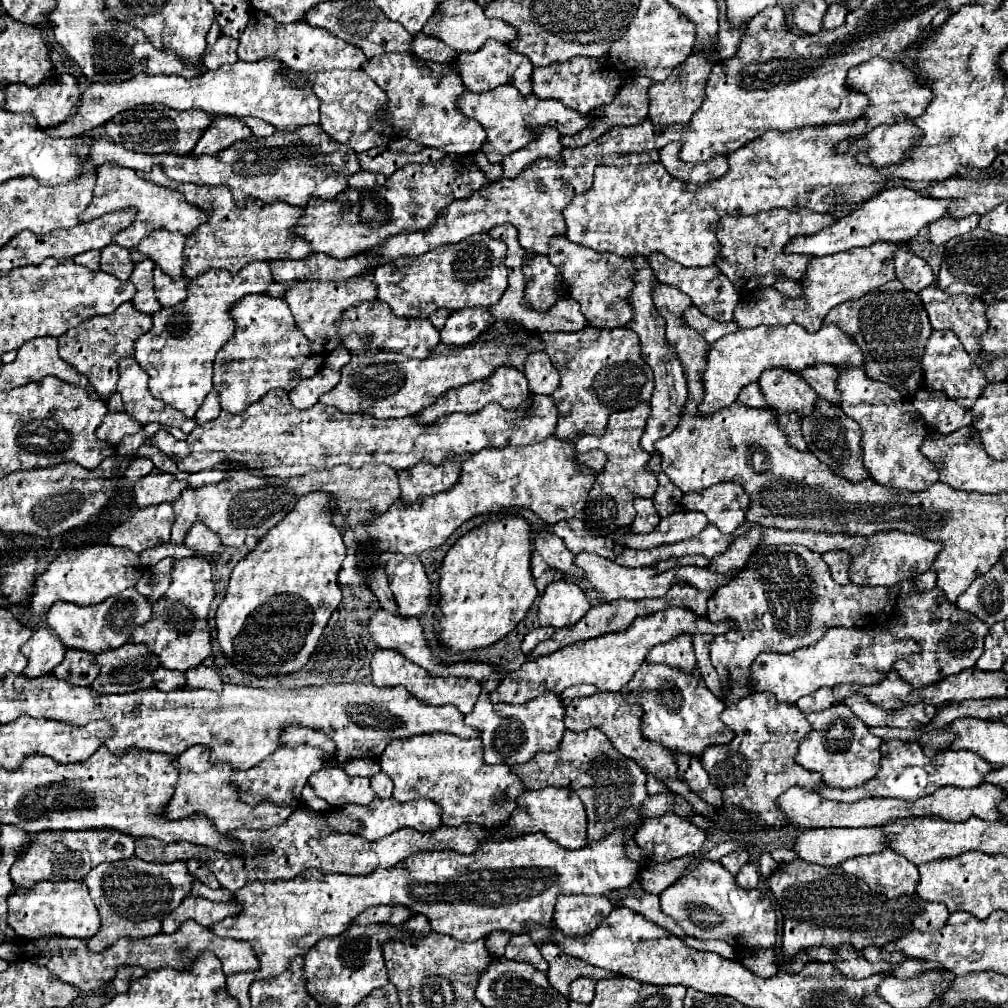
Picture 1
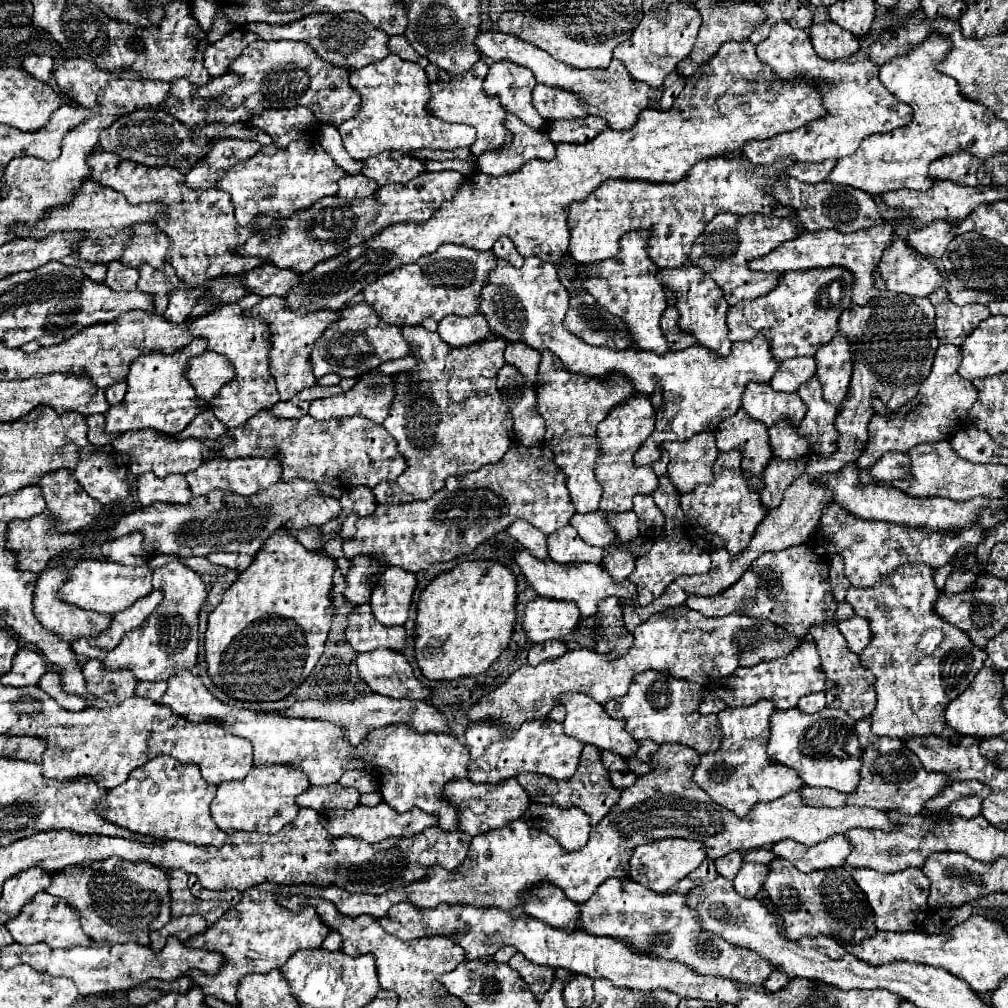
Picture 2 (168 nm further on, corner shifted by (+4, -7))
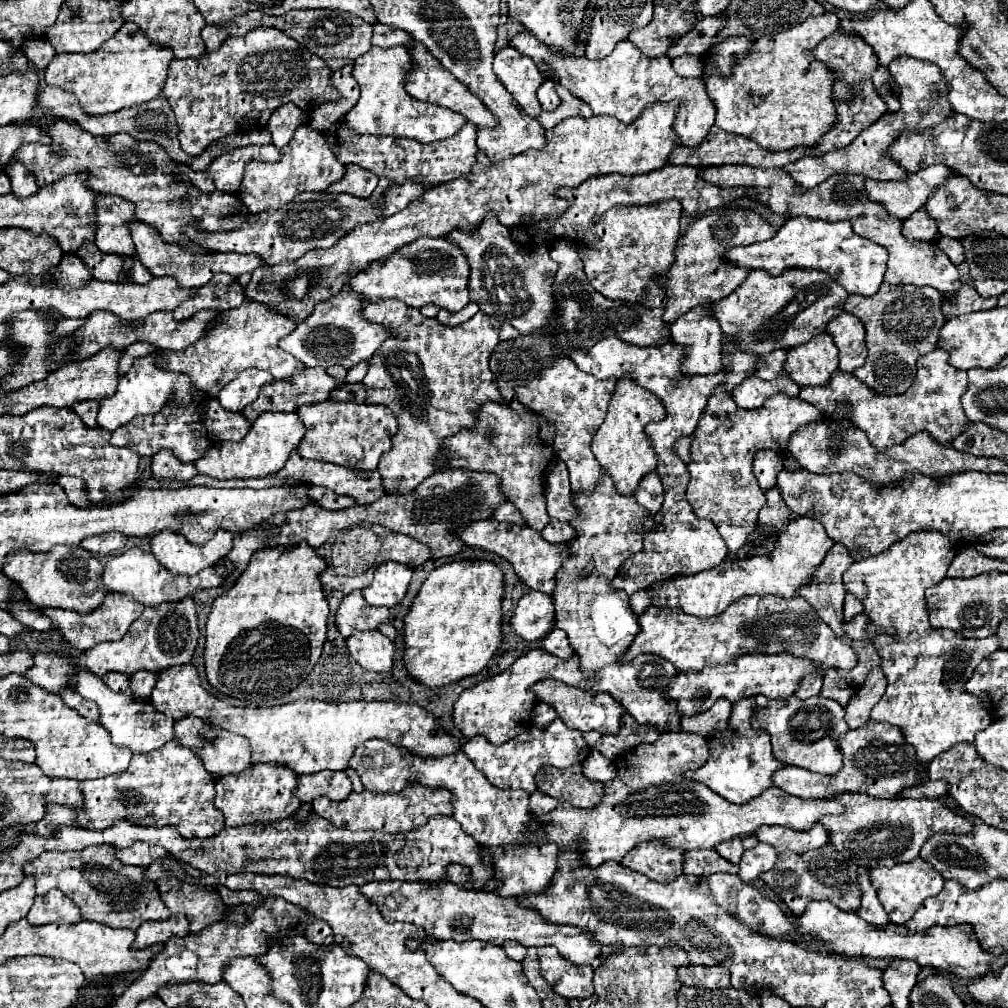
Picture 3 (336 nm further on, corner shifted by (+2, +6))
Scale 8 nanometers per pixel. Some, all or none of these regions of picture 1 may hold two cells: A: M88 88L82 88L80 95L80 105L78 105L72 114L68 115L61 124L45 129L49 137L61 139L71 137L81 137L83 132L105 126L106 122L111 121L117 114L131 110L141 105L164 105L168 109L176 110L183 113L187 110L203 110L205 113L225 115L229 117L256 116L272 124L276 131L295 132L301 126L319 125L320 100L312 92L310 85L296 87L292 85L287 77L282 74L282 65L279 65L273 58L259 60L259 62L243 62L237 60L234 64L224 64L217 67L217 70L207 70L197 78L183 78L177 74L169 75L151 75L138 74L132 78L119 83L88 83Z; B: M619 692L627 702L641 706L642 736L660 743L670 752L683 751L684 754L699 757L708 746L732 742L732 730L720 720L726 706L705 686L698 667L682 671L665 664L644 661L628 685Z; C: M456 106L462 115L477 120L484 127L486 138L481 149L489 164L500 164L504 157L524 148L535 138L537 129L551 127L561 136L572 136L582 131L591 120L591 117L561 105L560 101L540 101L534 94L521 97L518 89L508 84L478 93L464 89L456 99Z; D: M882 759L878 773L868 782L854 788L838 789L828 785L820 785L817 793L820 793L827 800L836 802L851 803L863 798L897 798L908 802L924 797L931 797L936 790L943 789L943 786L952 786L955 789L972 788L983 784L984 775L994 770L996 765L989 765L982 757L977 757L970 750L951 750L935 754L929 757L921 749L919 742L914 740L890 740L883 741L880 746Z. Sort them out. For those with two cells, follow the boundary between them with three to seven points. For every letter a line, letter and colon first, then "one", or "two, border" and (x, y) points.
A: one
B: one
C: one
D: one

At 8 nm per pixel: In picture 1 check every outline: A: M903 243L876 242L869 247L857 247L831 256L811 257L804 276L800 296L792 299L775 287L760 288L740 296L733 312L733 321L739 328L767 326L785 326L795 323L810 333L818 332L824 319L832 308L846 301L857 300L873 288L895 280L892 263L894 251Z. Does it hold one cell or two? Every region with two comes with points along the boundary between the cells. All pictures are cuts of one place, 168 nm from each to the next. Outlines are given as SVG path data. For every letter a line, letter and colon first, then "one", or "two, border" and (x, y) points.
A: one

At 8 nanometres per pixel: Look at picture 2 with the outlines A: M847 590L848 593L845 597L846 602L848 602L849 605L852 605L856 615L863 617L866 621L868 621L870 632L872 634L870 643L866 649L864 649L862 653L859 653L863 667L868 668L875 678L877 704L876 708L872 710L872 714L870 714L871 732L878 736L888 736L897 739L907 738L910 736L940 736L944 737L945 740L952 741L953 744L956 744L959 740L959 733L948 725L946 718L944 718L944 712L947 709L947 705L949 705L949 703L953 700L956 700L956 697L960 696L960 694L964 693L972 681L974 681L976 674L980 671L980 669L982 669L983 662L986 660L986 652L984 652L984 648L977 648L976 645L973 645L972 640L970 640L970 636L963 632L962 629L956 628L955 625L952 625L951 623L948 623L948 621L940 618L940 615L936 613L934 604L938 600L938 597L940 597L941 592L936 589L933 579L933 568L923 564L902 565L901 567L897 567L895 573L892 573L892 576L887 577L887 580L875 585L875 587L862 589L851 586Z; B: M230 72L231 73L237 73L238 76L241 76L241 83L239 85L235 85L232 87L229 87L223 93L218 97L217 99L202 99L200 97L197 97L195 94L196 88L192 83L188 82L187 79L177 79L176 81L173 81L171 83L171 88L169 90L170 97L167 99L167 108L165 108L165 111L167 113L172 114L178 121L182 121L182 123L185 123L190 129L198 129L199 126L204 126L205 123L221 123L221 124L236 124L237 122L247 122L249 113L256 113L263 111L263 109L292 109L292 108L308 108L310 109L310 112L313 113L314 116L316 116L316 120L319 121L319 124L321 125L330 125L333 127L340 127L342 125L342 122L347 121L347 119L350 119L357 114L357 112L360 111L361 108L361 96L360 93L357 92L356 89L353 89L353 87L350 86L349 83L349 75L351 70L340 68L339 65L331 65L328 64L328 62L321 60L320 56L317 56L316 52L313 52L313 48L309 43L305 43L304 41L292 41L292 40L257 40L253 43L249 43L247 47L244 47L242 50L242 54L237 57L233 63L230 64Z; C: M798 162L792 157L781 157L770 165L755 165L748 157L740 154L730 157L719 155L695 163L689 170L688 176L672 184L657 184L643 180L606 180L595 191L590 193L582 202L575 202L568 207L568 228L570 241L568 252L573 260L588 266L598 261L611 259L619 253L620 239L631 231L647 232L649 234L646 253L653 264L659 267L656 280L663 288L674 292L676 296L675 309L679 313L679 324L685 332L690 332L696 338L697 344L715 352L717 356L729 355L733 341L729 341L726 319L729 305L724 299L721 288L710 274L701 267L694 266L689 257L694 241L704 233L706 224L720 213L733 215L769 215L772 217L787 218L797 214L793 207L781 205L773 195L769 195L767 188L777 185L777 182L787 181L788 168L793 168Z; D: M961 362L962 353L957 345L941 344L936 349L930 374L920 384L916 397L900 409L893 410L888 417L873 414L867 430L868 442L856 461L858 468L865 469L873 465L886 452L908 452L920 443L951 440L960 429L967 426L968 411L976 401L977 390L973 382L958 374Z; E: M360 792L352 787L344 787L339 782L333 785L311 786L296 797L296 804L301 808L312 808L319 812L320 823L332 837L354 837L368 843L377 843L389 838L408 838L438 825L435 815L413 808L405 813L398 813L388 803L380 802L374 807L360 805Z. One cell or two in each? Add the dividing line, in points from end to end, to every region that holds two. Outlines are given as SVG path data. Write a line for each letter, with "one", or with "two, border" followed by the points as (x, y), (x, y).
A: one
B: one
C: two, border (692, 264), (677, 268), (659, 268)
D: one
E: two, border (359, 804), (351, 809), (330, 808), (319, 812)

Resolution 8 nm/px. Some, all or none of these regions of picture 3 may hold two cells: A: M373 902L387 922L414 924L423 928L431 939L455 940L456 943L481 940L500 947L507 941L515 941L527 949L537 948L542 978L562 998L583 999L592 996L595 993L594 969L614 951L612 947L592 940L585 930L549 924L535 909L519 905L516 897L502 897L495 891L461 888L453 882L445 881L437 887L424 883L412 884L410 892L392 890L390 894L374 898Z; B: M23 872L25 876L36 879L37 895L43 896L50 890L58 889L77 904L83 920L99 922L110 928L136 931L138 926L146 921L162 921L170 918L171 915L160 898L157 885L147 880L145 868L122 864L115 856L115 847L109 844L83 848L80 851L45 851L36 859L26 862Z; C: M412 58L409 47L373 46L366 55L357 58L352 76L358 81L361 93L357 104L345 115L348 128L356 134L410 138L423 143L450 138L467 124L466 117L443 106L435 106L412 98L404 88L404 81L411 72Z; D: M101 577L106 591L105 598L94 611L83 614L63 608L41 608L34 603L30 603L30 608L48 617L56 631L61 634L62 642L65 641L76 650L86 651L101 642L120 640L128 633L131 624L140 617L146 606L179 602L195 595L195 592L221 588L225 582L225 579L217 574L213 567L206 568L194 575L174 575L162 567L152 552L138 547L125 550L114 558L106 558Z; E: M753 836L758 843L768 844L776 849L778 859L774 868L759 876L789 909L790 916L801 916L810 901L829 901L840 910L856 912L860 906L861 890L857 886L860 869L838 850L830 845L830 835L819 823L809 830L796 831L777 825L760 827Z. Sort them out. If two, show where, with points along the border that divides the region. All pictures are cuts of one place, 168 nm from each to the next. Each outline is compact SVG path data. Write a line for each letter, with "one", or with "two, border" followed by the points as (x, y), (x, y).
A: two, border (537, 948), (539, 946), (554, 946), (571, 962), (587, 964), (593, 969)
B: one
C: one
D: two, border (106, 592), (113, 591), (128, 595), (144, 606)
E: two, border (829, 843), (825, 843), (815, 849), (809, 849), (803, 853), (789, 849), (778, 853)

